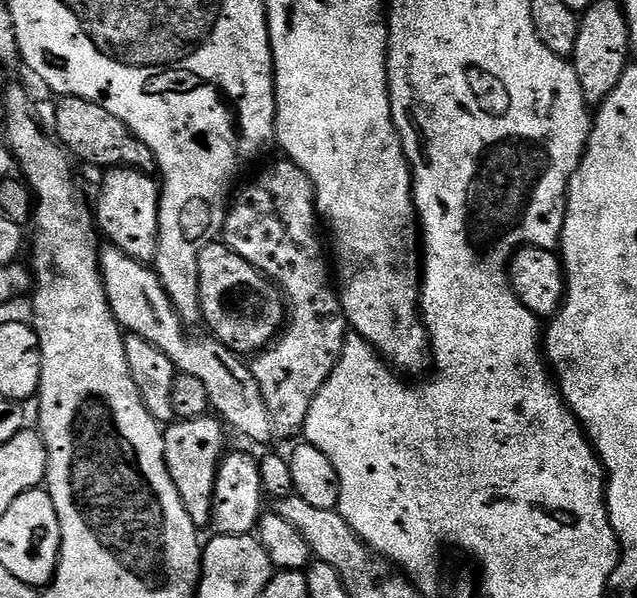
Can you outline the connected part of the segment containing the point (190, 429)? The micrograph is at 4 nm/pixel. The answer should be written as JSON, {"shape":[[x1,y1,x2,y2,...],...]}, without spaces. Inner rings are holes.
{"shape":[[220,417,186,418,174,421,164,427,165,463,167,472,179,492,179,500,183,500,183,508,187,508,187,516,197,527,210,525,213,517,213,493,217,480,217,468,226,453,226,427]]}

